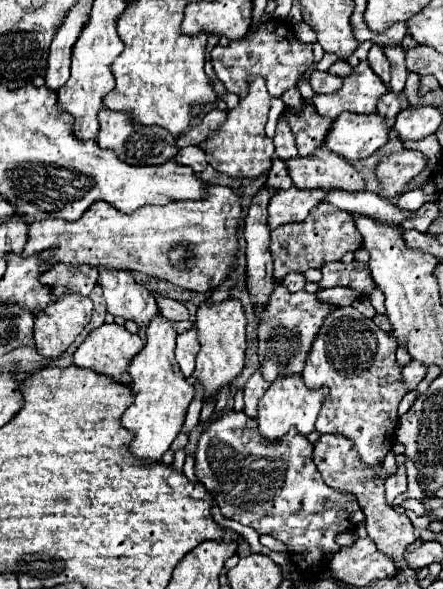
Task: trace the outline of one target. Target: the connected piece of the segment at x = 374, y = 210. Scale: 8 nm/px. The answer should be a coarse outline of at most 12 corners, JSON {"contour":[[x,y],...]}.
{"contour":[[328,190],[326,202],[348,214],[400,224],[412,212],[374,192]]}

